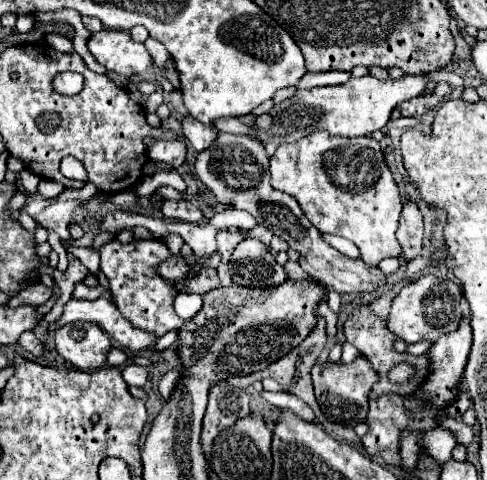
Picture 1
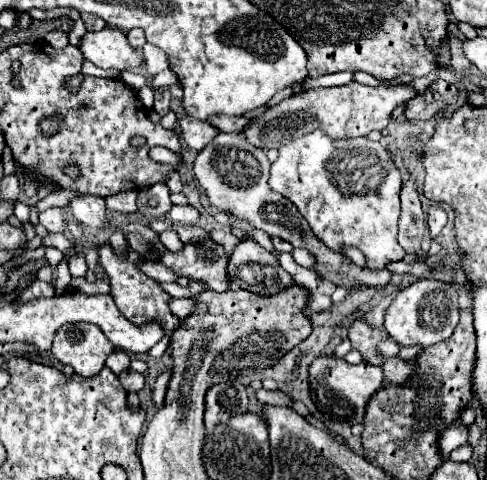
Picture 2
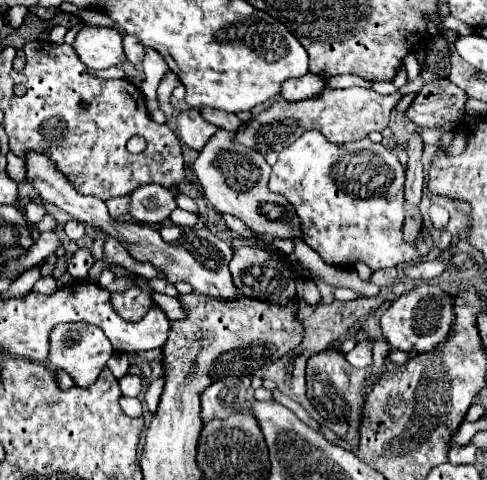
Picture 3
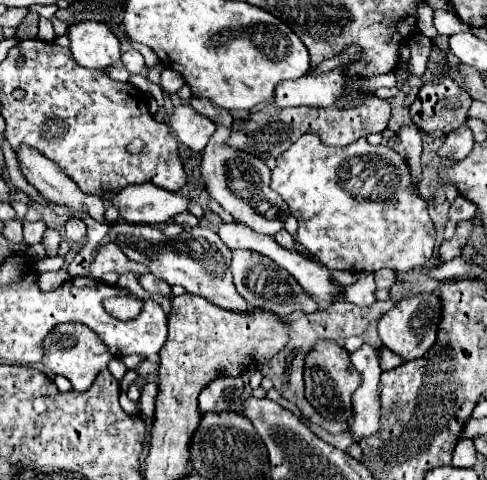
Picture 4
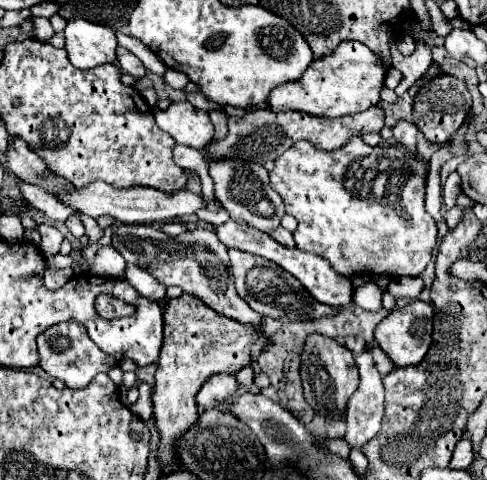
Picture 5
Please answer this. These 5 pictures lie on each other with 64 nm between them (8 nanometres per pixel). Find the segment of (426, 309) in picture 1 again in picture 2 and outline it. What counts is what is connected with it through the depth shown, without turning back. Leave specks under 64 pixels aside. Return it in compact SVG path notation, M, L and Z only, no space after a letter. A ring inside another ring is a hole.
M416 280L400 290L384 314L384 328L400 346L434 346L452 336L458 324L458 294L440 280Z

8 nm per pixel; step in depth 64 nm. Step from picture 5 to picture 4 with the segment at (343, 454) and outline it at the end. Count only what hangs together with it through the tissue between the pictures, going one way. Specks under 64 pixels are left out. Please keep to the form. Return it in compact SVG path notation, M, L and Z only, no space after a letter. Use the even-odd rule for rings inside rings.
M306 422L306 424L310 428L310 430L320 439L343 451L346 451L347 448L354 443L350 431L346 431L339 435L332 435L322 427L317 426L316 424L312 424L310 422Z

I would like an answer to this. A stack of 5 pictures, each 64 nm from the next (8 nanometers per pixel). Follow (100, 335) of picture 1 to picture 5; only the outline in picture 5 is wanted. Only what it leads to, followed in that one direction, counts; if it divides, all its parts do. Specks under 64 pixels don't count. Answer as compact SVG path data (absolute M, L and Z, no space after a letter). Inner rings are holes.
M60 322L56 326L50 326L44 330L38 338L38 354L40 354L40 368L56 378L62 380L68 388L84 388L96 374L100 372L110 372L118 362L104 354L86 334L82 324L78 322Z

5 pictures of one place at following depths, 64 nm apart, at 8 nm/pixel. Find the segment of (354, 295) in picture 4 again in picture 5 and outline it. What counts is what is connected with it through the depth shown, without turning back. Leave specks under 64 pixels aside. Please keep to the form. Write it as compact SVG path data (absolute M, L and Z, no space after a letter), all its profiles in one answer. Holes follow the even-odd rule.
M376 282L358 286L356 288L356 306L370 310L370 312L378 312L378 310L382 310L382 294L384 292L386 292L386 288L380 288Z

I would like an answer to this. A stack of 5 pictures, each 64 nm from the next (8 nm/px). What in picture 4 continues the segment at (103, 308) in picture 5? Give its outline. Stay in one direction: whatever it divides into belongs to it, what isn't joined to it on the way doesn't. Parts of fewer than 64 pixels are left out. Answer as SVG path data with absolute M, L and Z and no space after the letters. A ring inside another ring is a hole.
M114 296L104 300L104 310L120 320L136 318L142 310L142 300L136 296Z

